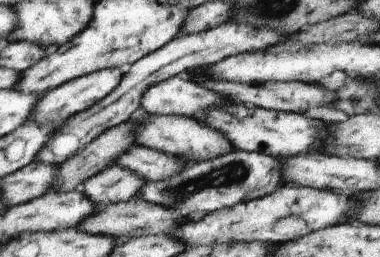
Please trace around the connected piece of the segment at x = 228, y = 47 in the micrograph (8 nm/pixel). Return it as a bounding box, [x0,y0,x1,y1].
[34,20,286,165]

